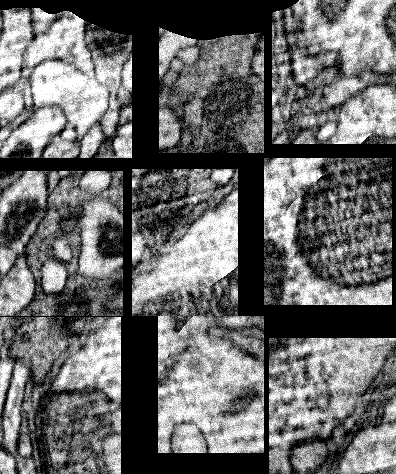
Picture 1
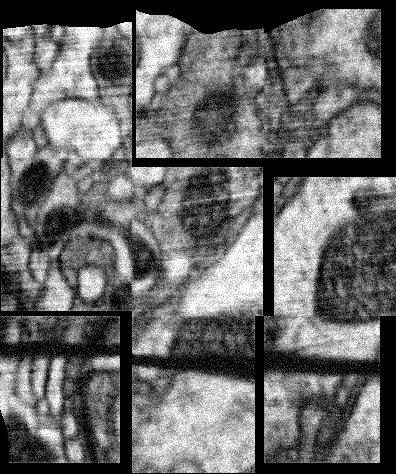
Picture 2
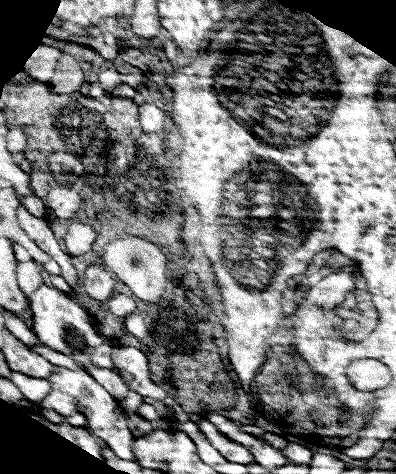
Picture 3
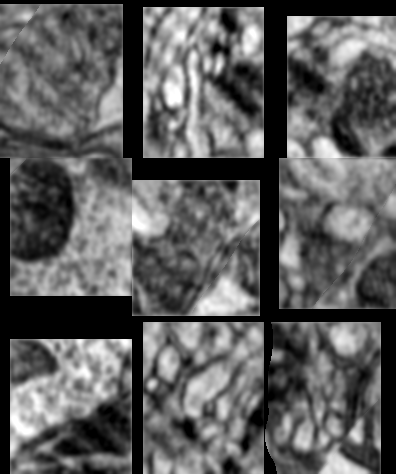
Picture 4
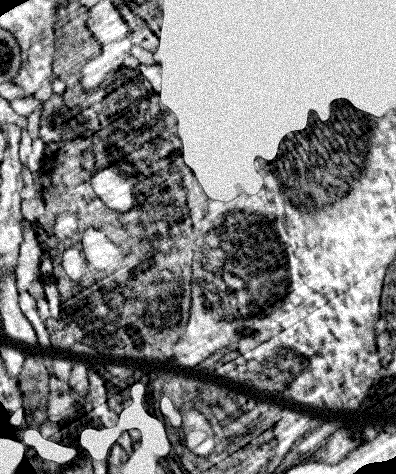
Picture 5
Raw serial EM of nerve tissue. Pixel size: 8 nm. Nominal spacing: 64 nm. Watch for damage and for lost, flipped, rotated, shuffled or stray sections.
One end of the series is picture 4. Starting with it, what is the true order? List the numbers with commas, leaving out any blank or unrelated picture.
4, 5, 3, 1, 2

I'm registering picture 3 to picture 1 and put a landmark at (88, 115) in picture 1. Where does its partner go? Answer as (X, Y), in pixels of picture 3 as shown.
(17, 222)

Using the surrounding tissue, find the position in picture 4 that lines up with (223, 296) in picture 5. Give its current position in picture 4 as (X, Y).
(250, 267)

